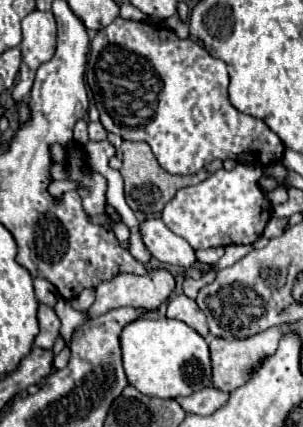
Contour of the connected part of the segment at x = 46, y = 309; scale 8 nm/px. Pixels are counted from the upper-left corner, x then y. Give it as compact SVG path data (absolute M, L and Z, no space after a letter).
M41 303L39 305L39 329L41 331L35 337L35 345L43 347L43 349L51 349L57 335L59 335L59 327L61 327L61 323L59 323L59 317L57 317L55 309Z

